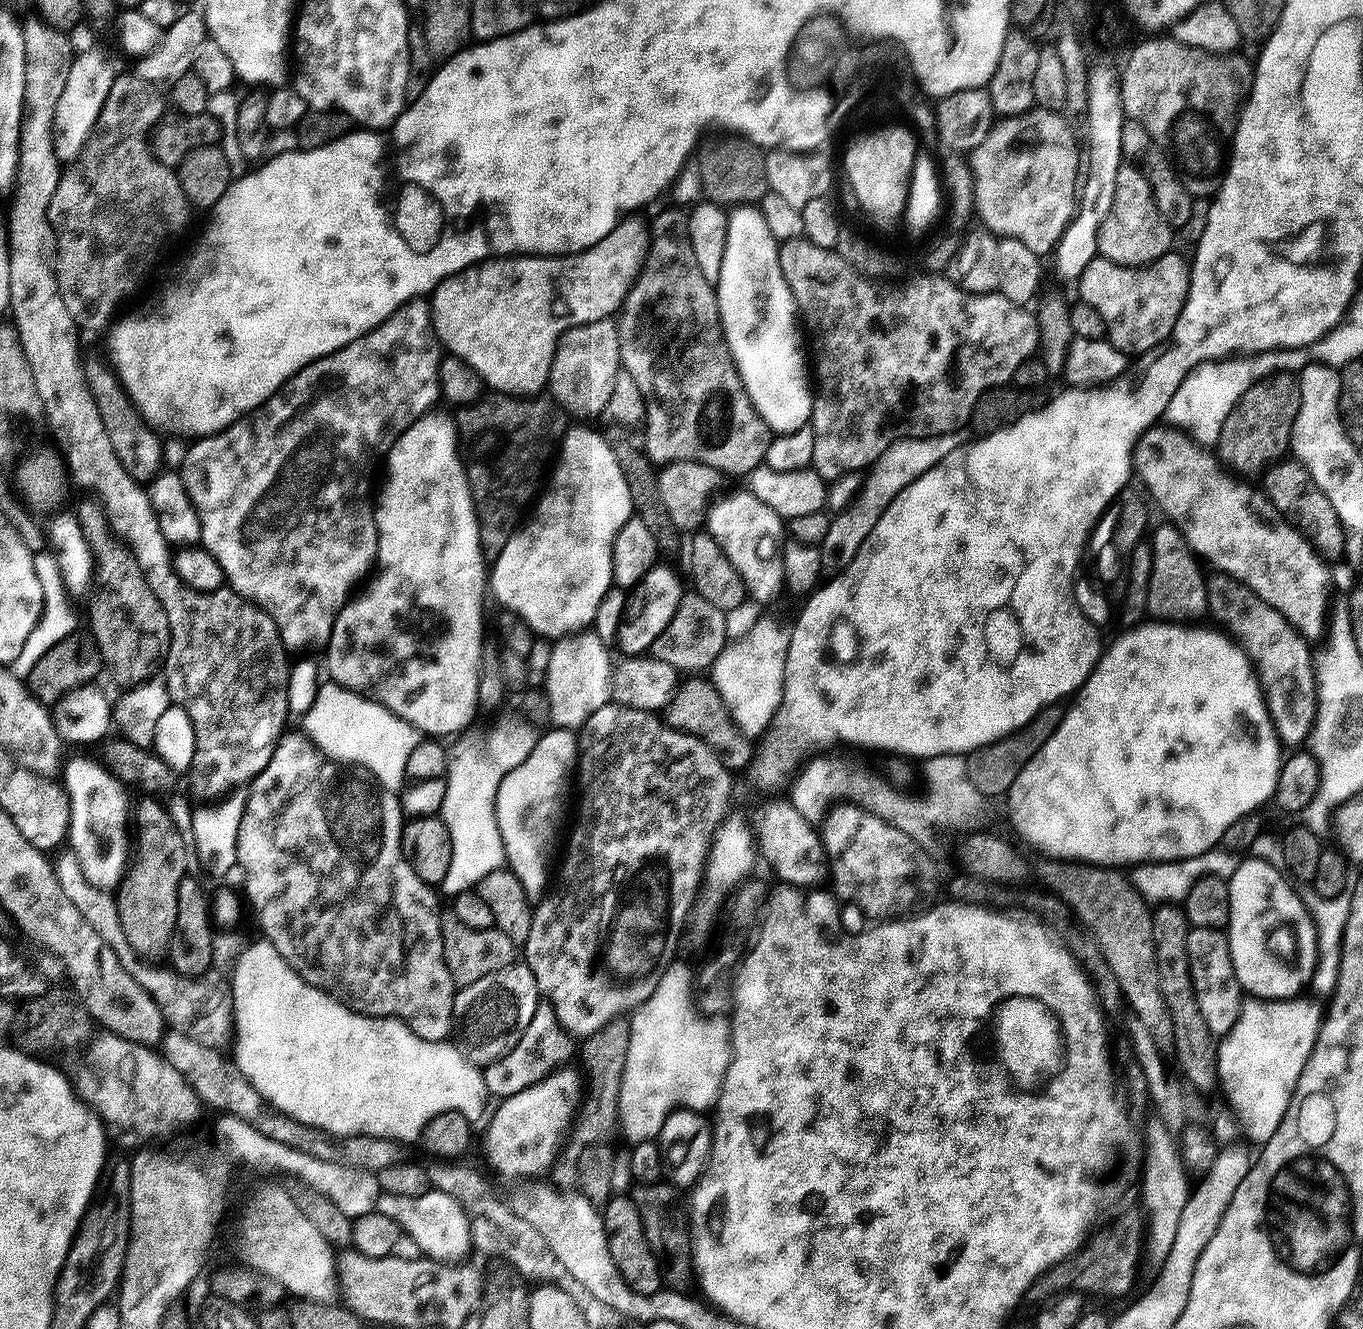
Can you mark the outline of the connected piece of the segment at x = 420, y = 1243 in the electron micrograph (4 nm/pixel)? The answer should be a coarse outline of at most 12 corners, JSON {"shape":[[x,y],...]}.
{"shape":[[434,1187],[384,1193],[375,1211],[412,1239],[416,1259],[477,1267],[477,1217]]}

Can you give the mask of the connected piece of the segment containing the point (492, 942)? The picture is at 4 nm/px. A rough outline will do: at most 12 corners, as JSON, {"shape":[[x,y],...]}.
{"shape":[[437,899],[444,965],[452,985],[521,967],[513,937],[470,934],[453,901]]}

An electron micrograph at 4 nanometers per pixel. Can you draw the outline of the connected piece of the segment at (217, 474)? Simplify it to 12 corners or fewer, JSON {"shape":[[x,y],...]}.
{"shape":[[412,302],[176,469],[293,681],[378,556],[364,483],[454,357]]}

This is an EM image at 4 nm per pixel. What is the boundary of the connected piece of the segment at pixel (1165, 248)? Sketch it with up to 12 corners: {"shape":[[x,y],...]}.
{"shape":[[1113,182],[1094,224],[1101,257],[1145,268],[1177,229],[1148,183]]}

